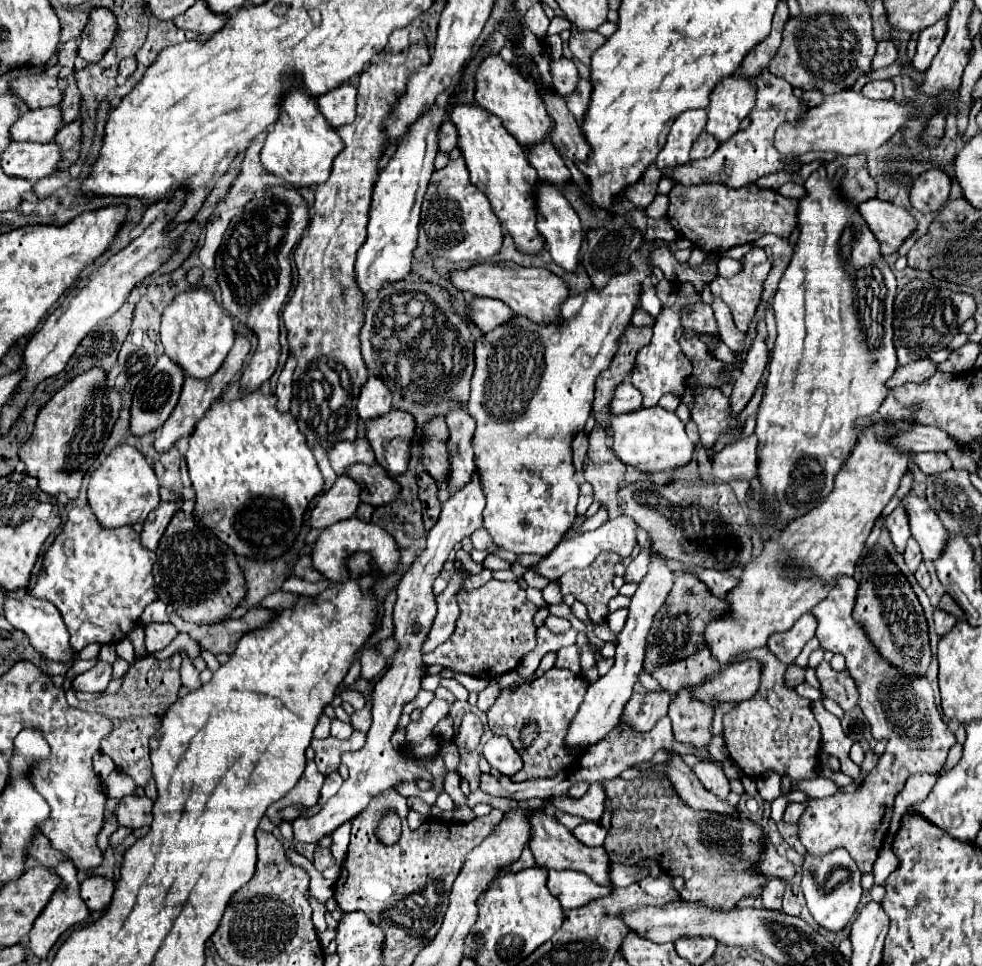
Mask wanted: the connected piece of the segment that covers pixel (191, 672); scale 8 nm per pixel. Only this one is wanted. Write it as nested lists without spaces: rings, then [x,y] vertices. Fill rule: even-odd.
[[[183,660],[183,664],[181,664],[181,680],[183,680],[183,686],[187,686],[189,690],[197,690],[201,686],[199,672],[191,664],[191,660]]]

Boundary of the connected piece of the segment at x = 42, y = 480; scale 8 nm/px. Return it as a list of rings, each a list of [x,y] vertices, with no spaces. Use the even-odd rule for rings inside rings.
[[[93,366],[69,380],[37,414],[31,438],[21,444],[19,458],[25,462],[29,476],[39,480],[39,488],[51,496],[67,494],[77,498],[81,482],[89,466],[99,456],[105,440],[121,410],[121,392],[107,384],[101,366]]]

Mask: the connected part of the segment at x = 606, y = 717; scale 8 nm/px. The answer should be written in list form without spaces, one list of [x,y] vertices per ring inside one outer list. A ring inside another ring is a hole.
[[[657,558],[649,564],[647,576],[639,582],[637,592],[631,598],[629,606],[629,616],[625,622],[625,628],[619,632],[619,644],[617,644],[617,654],[615,654],[615,664],[613,668],[599,678],[595,684],[589,686],[585,700],[579,706],[579,712],[575,714],[569,732],[565,736],[565,748],[575,752],[575,750],[587,750],[593,744],[601,742],[619,722],[621,718],[621,706],[631,698],[633,694],[633,684],[637,682],[637,676],[643,668],[643,658],[645,658],[645,642],[647,642],[647,632],[651,628],[653,616],[657,610],[665,604],[665,598],[669,596],[673,588],[673,570],[667,568],[663,558]]]

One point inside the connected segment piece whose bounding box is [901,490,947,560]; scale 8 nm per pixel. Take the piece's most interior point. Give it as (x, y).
(926, 528)

